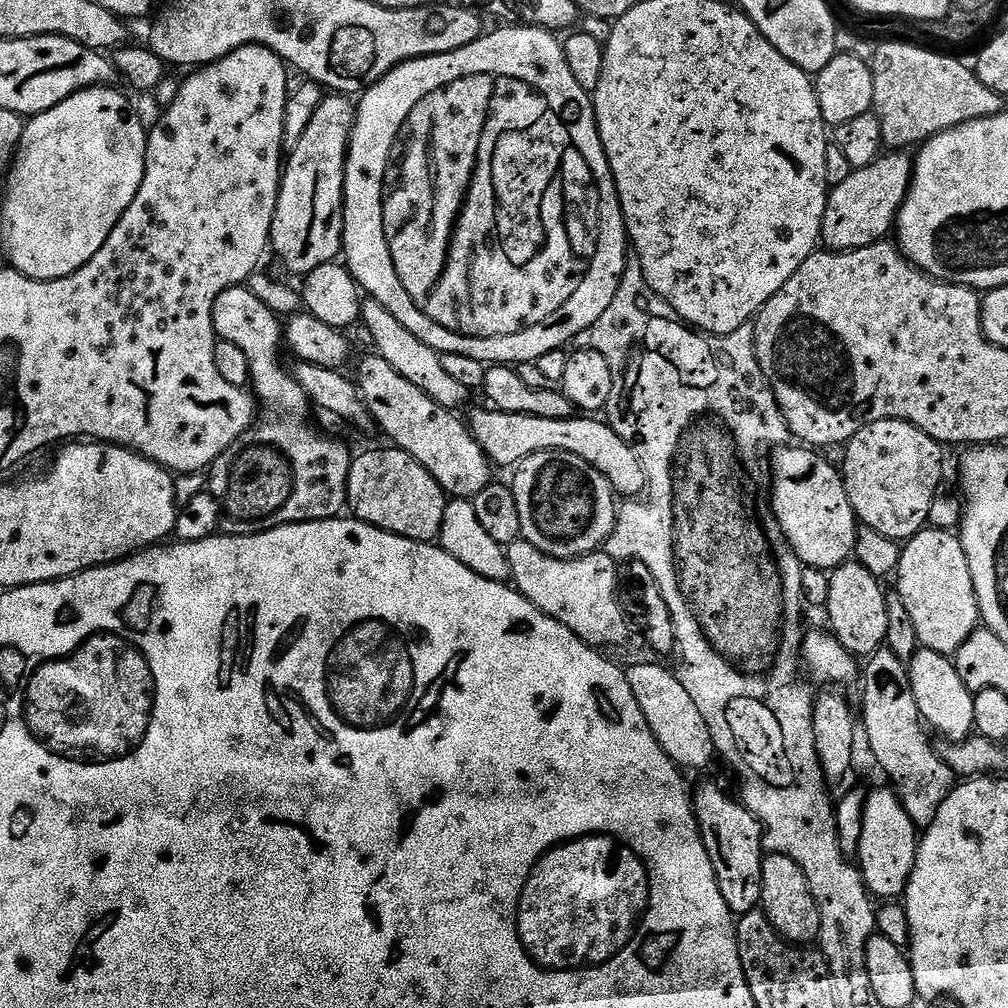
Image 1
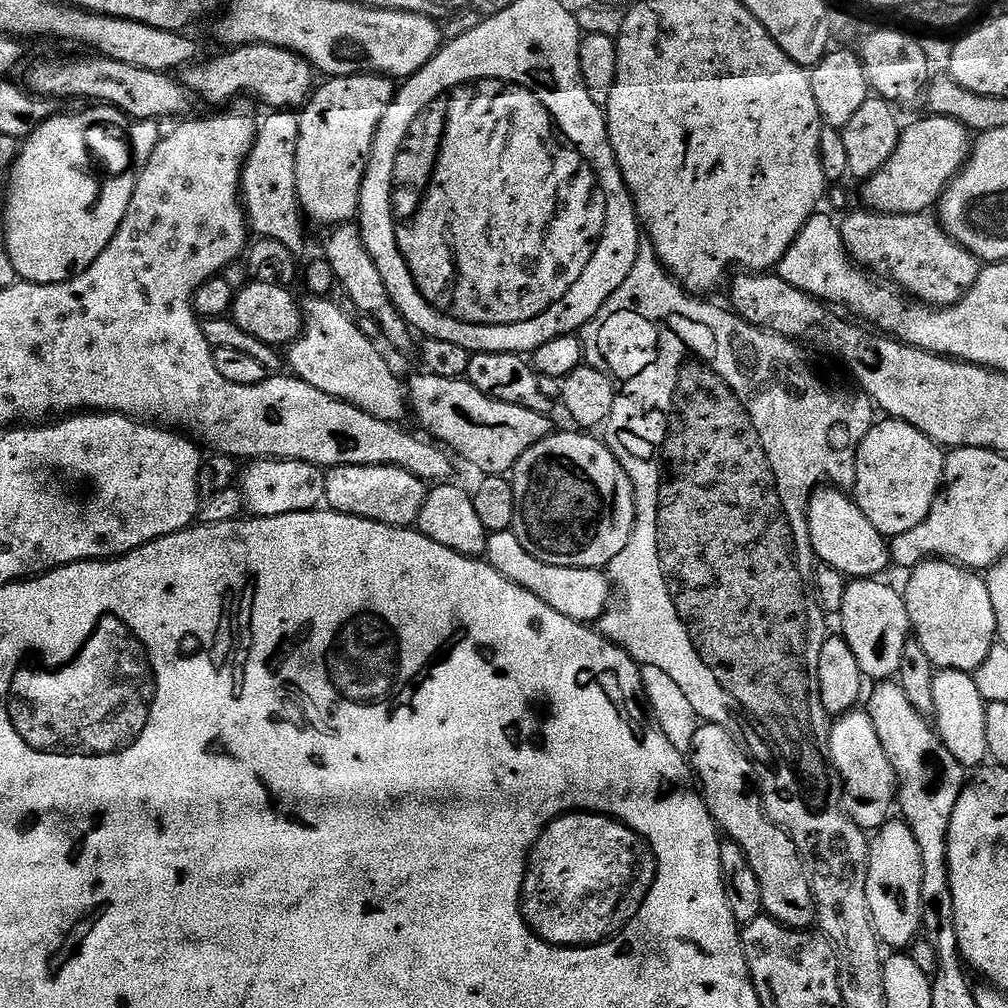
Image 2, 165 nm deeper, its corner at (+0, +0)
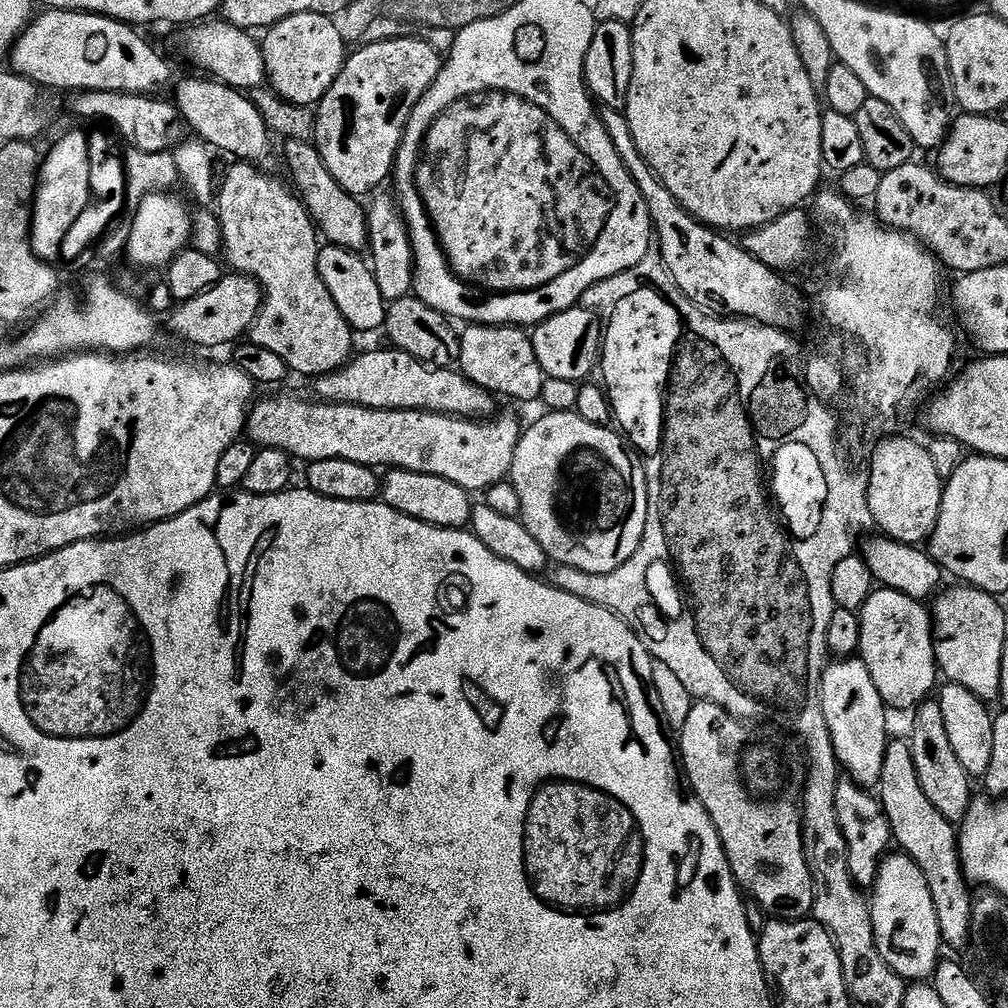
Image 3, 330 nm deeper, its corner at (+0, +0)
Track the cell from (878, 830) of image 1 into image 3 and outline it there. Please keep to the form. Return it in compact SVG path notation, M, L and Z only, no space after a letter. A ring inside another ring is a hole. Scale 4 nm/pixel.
M889 854L881 860L875 885L870 892L870 907L874 938L884 961L905 982L931 981L942 959L942 937L938 914L934 914L934 898L930 898L930 886L926 886L922 870L918 870L910 857Z

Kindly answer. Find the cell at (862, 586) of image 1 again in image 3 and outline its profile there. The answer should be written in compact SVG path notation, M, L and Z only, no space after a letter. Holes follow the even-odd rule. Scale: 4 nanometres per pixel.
M880 586L873 591L871 598L864 603L858 613L861 626L859 659L863 660L866 670L870 670L870 678L874 678L874 686L878 686L878 694L882 694L885 705L892 710L895 708L915 710L938 688L938 683L936 684L938 669L932 645L932 617L929 609L924 607L925 605L921 601Z

